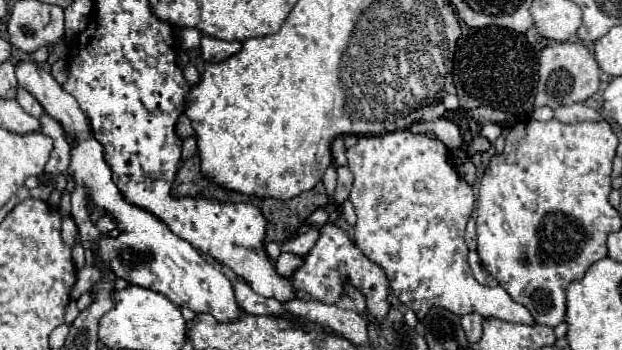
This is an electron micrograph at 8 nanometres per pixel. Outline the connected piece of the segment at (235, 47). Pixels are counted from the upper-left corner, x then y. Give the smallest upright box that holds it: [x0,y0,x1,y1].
[201,36,241,62]

